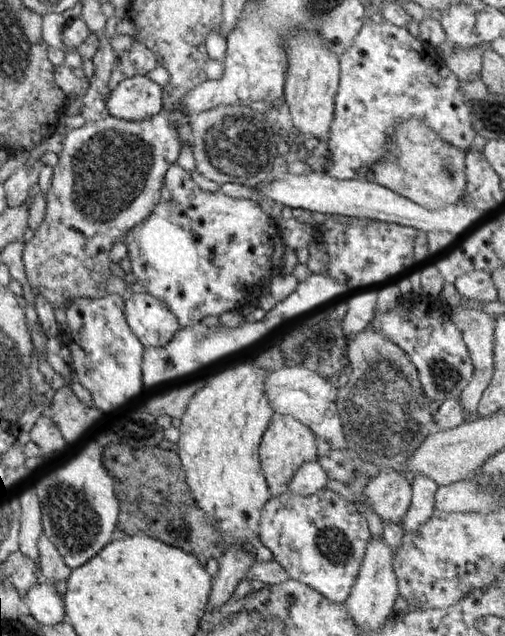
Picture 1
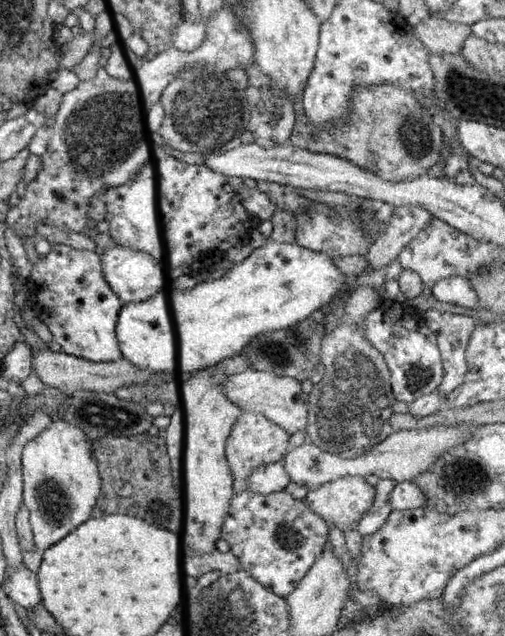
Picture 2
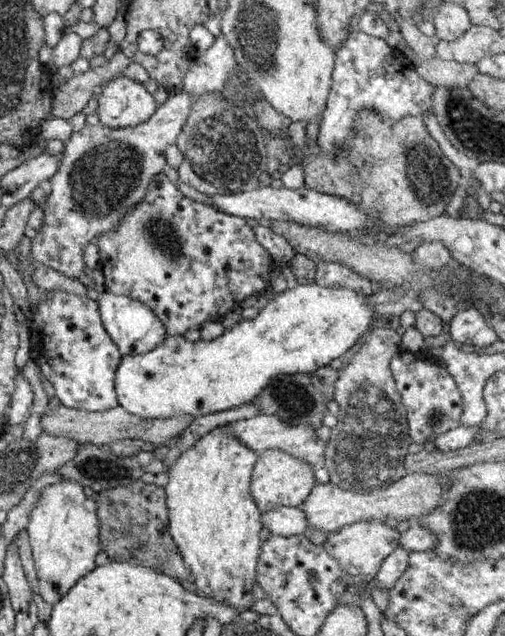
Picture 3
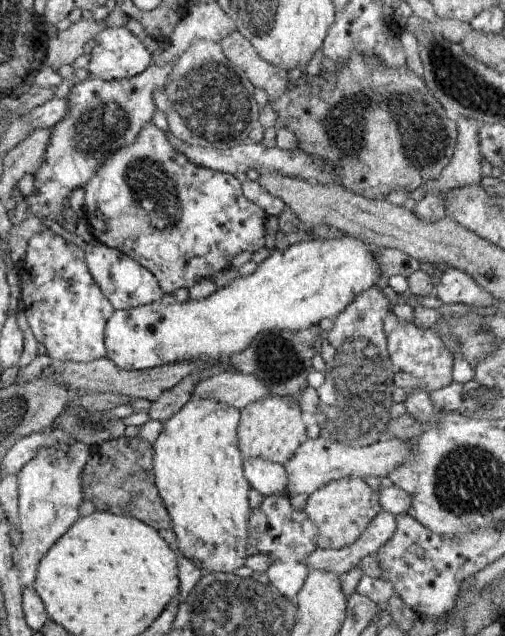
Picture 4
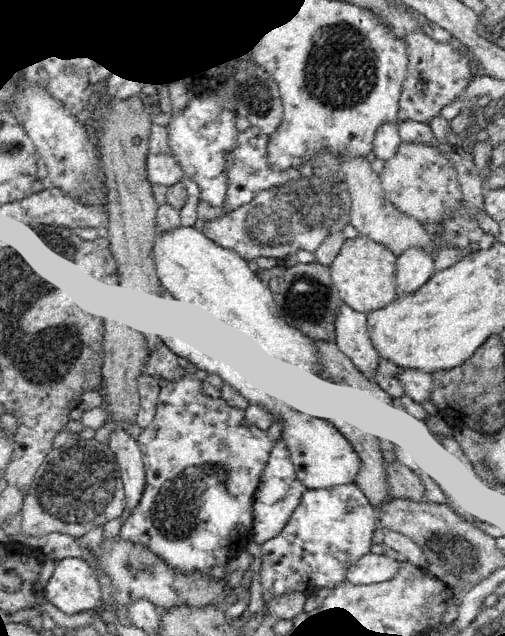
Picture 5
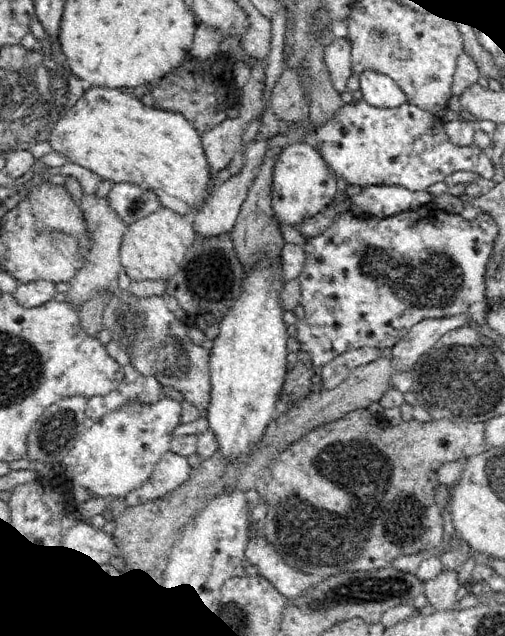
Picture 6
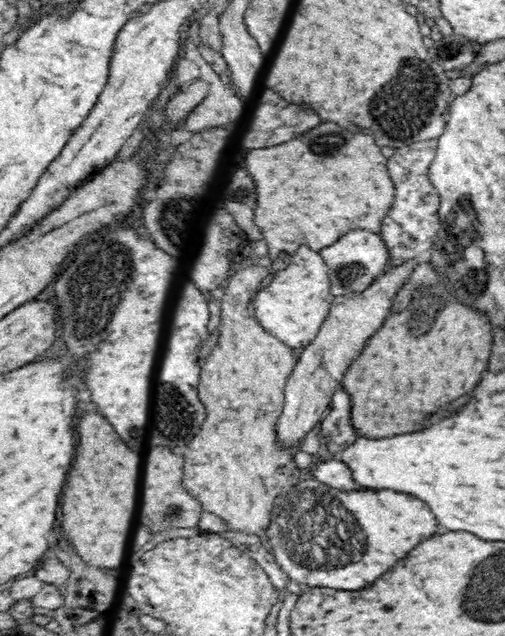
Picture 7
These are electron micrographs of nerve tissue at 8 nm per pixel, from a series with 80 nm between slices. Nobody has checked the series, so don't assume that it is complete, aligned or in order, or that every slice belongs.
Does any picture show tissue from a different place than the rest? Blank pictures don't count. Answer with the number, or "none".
7

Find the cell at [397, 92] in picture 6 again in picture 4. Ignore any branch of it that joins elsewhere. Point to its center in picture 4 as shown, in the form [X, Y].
[11, 345]

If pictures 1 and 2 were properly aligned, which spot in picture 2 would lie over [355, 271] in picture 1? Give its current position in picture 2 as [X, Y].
[318, 242]

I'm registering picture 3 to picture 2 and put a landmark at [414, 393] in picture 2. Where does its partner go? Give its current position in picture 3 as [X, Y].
[432, 432]

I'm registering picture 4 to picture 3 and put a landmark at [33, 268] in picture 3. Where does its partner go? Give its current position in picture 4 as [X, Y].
[25, 219]

